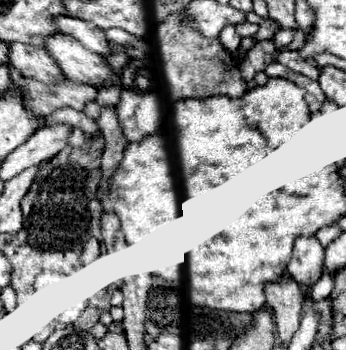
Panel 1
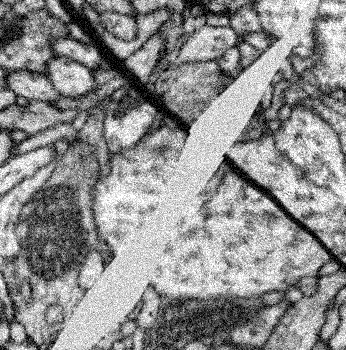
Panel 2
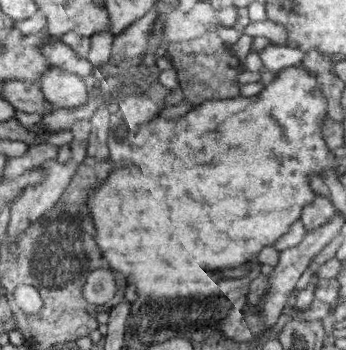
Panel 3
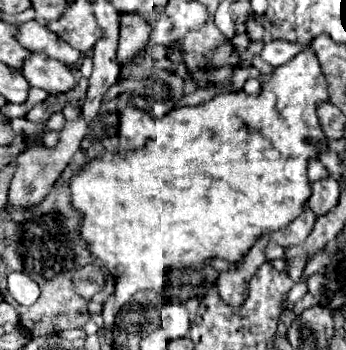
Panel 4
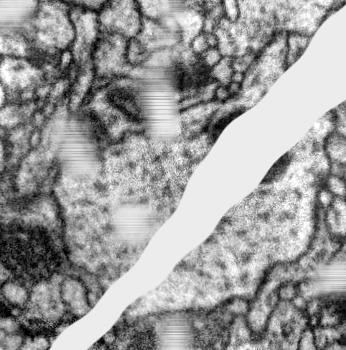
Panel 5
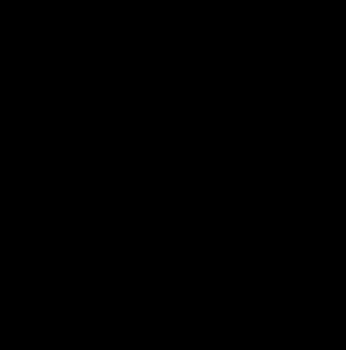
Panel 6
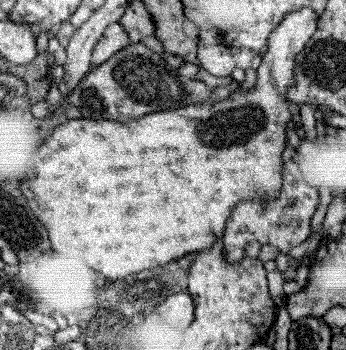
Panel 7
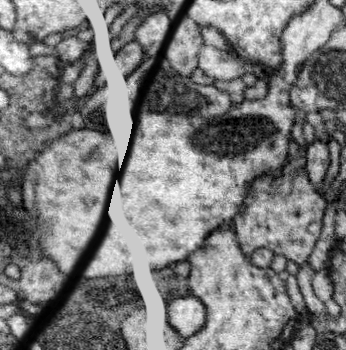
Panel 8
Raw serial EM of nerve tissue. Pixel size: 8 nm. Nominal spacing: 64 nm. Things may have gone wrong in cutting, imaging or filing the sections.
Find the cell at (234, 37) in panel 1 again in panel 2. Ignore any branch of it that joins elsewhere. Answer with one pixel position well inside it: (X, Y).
(229, 64)

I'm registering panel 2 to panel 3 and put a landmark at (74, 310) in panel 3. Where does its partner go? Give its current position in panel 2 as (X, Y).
(69, 299)

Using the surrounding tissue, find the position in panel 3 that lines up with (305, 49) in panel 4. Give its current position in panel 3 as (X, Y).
(299, 55)

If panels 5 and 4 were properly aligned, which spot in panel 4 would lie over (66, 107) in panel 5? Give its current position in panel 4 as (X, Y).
(84, 103)

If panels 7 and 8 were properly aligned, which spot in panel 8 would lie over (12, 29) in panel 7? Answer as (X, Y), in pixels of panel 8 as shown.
(13, 40)

